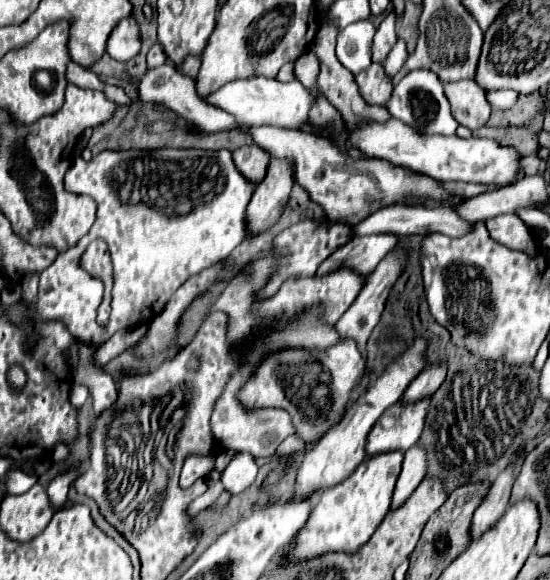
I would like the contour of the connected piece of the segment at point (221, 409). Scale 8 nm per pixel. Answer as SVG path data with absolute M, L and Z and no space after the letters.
M231 382L225 384L221 396L217 398L215 402L215 408L213 408L213 414L211 414L211 434L215 438L215 442L221 446L221 448L233 448L233 450L239 450L239 452L249 452L253 456L261 456L261 458L267 458L267 456L273 456L279 442L285 440L287 436L291 434L297 434L293 424L291 424L291 418L285 410L257 410L257 412L245 412L241 410L239 402L237 402L237 390L235 386L229 386Z

